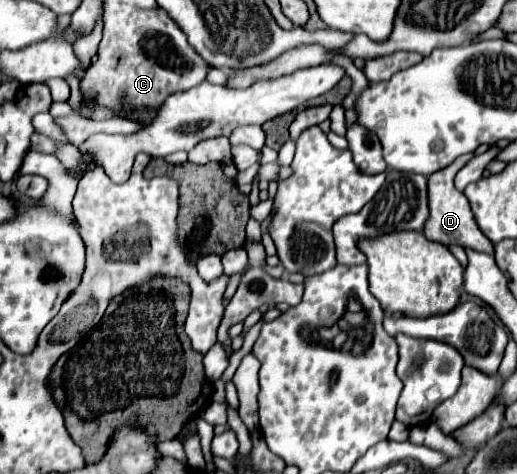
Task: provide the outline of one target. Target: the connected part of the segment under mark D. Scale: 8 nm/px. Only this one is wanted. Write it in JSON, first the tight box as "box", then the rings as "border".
{"box":[425,153,491,255],"border":[[[467,153],[463,157],[457,157],[451,165],[447,165],[447,169],[441,169],[439,173],[431,173],[427,177],[427,193],[429,193],[429,217],[425,221],[425,235],[431,241],[439,241],[443,245],[447,243],[457,243],[461,247],[471,247],[483,253],[491,255],[491,241],[487,241],[487,237],[483,237],[483,233],[479,233],[479,227],[475,225],[475,217],[471,213],[471,205],[467,205],[467,199],[463,197],[461,191],[455,189],[453,179],[457,175],[457,171],[471,159],[473,155]]]}

